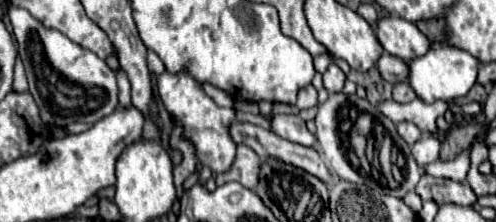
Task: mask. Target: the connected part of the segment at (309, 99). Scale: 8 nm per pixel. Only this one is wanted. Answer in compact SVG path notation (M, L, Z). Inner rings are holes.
M307 85L305 89L299 91L299 99L297 99L297 109L309 109L309 107L315 107L319 105L317 101L317 91L313 85Z

